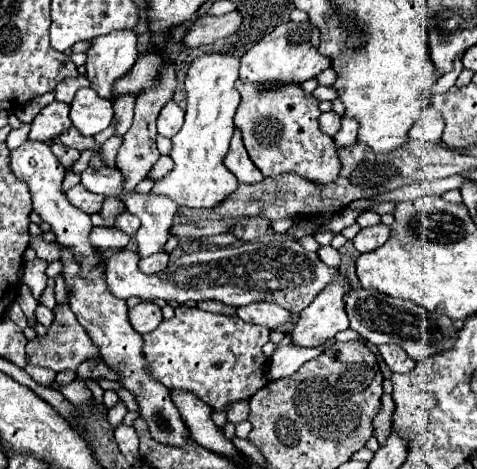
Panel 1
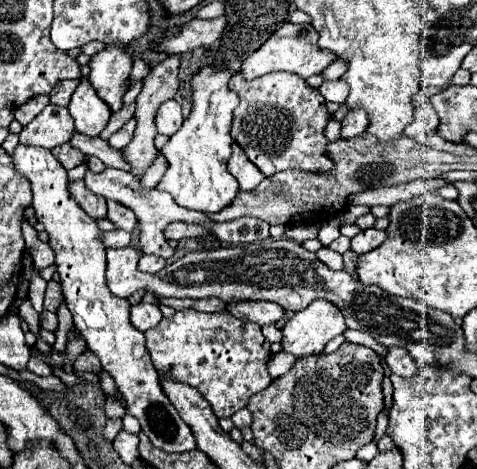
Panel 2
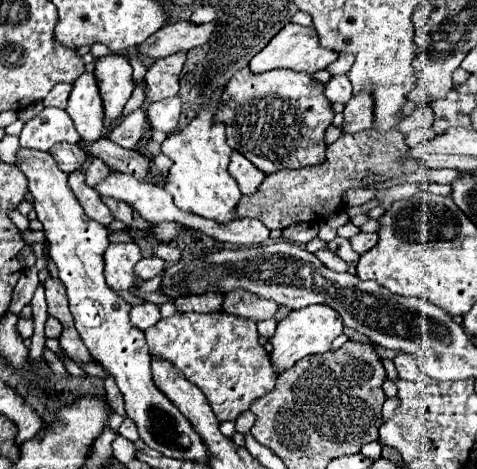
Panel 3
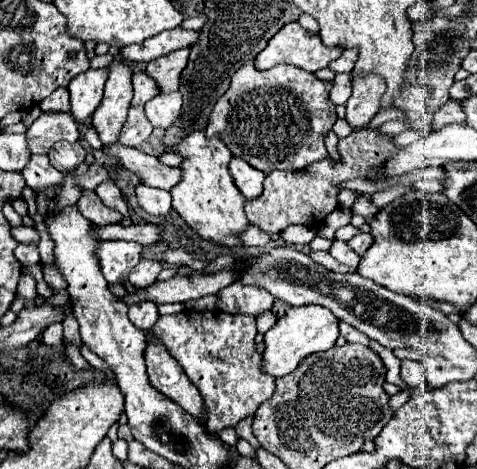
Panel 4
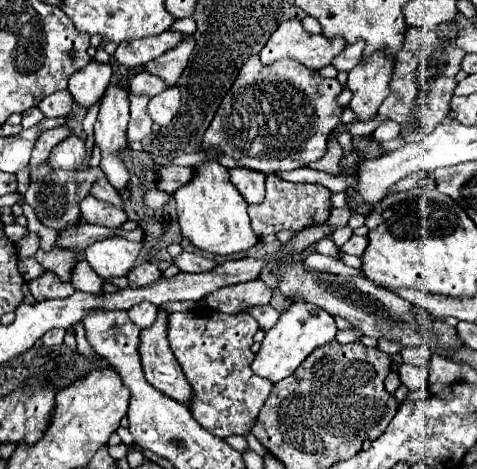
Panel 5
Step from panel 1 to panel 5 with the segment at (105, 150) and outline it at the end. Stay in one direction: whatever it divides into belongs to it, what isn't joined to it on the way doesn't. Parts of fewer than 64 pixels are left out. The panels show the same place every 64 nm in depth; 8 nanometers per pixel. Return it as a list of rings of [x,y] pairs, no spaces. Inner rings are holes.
[[[130,92],[130,122],[126,130],[128,144],[140,142],[152,132],[152,120],[146,112],[146,104],[148,104],[146,96],[134,96]]]

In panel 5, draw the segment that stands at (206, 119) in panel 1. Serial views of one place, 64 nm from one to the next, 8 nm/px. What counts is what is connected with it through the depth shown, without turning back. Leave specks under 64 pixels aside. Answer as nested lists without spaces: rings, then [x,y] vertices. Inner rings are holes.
[[[198,146],[198,150],[204,152],[208,160],[194,166],[194,172],[196,172],[194,178],[182,188],[178,188],[174,194],[182,234],[194,246],[212,254],[236,254],[236,252],[252,248],[258,242],[258,238],[252,232],[252,226],[248,220],[248,212],[246,212],[248,204],[244,196],[230,182],[228,168],[224,168],[218,162],[218,158],[222,156],[222,150],[220,148],[202,150],[202,146]]]

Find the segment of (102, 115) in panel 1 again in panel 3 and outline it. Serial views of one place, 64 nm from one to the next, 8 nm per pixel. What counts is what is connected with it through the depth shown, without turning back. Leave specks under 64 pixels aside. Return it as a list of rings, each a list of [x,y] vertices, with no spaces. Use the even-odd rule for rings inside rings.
[[[84,72],[70,92],[66,112],[76,124],[76,130],[82,140],[96,140],[102,136],[104,128],[104,108],[102,98],[96,88],[96,78],[92,72]]]

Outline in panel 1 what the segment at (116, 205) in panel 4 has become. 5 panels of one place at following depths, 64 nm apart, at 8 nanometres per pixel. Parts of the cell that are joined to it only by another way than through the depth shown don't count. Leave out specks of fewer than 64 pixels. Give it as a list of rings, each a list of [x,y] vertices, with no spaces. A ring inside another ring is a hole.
[[[124,212],[122,216],[118,216],[118,220],[116,220],[116,228],[118,230],[122,230],[124,234],[128,234],[130,238],[138,232],[138,228],[140,228],[140,220],[136,220],[136,216],[132,216],[130,212]]]

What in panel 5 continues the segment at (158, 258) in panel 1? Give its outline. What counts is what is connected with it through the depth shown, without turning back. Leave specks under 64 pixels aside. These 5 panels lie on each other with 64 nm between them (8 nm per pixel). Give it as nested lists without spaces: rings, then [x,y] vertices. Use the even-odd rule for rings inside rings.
[[[144,262],[144,264],[138,264],[136,268],[130,270],[128,280],[130,280],[132,288],[140,288],[140,286],[148,286],[148,284],[156,282],[160,276],[162,276],[162,272],[160,272],[160,268],[156,264]]]

